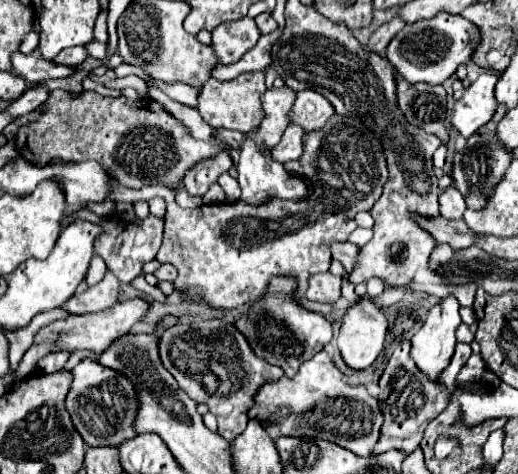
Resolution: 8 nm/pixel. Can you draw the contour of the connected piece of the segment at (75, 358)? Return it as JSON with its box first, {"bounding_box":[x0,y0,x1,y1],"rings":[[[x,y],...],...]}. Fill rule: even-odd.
{"bounding_box":[60,352,98,372],"rings":[[[76,352],[76,354],[72,354],[72,356],[68,358],[68,362],[66,362],[66,364],[60,368],[60,372],[72,370],[72,368],[74,368],[74,366],[76,366],[76,364],[82,360],[82,358],[94,358],[94,360],[96,360],[96,358],[98,358],[98,354],[90,354],[90,352]]]}

